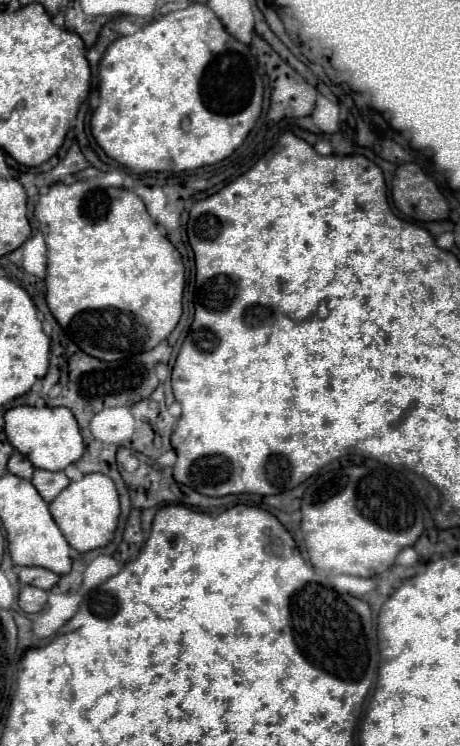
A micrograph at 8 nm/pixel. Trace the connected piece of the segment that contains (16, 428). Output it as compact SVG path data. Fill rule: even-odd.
M14 406L4 414L4 432L8 442L22 456L32 460L34 468L42 470L64 470L84 454L82 436L74 414L68 408L36 408L36 406Z

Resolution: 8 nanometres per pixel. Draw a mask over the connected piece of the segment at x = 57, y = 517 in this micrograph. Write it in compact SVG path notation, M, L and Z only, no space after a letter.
M86 474L80 480L74 480L64 488L52 502L50 502L50 514L54 522L58 524L60 532L64 534L66 542L78 550L88 552L100 546L106 546L114 538L114 530L120 516L120 502L114 482L104 474Z

